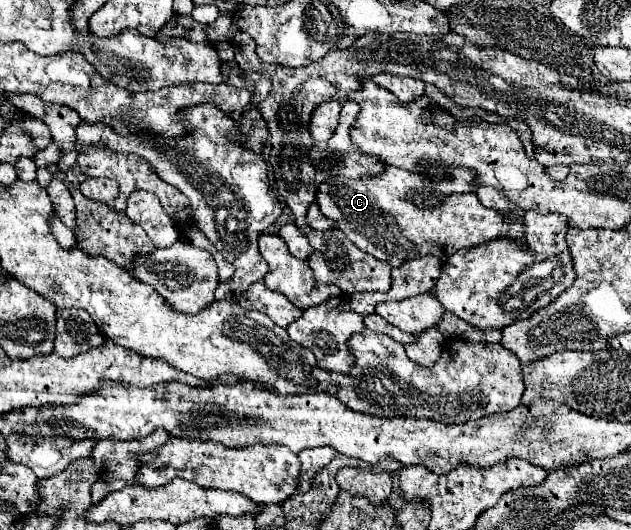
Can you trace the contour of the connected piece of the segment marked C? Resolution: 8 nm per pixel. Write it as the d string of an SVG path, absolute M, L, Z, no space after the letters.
M386 167L374 177L360 181L341 175L332 176L332 183L320 183L316 203L320 211L336 221L336 227L364 253L390 263L392 267L416 259L416 255L432 253L444 261L462 247L472 247L498 237L524 239L522 219L508 219L492 209L486 209L476 193L444 195L438 205L424 207L412 201L414 193L428 193L430 181L418 173L398 167Z

